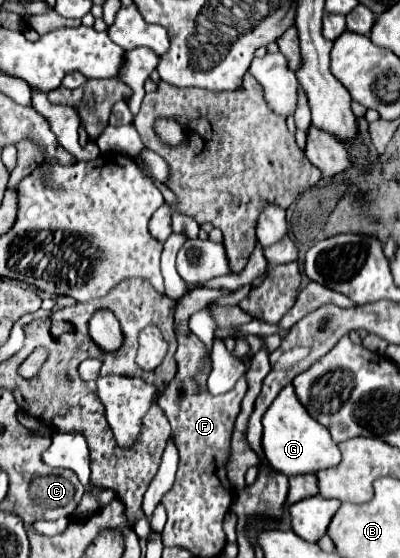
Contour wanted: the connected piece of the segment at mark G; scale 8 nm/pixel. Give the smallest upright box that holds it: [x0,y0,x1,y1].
[263,383,341,477]

